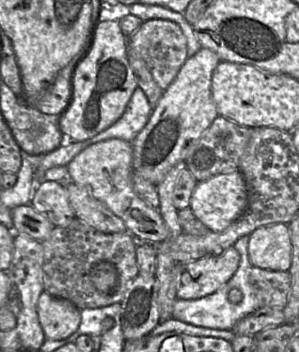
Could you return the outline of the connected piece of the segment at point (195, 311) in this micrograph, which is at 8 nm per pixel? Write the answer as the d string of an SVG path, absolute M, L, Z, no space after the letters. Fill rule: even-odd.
M243 236L234 243L234 247L240 254L240 263L233 277L220 289L210 295L199 299L187 300L177 298L173 305L172 318L200 327L232 330L239 320L261 308L254 289L249 282L249 273L253 265L250 263L248 257L248 242L249 236ZM232 289L239 289L241 291L242 299L240 302L231 303L229 301L228 294Z

